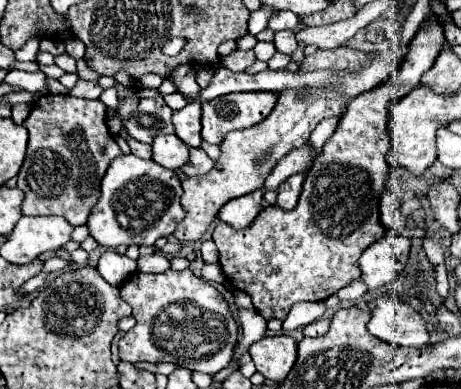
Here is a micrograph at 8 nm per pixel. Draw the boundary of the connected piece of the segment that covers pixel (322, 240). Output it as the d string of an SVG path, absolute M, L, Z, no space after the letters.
M430 17L412 39L398 75L388 83L368 93L362 93L348 103L346 113L342 115L334 135L324 143L322 153L314 159L310 171L306 173L304 189L296 209L284 211L268 205L246 229L232 229L226 223L218 223L216 229L212 231L212 241L218 247L220 255L218 263L222 267L222 273L226 275L230 285L252 297L252 303L262 317L284 321L294 303L324 301L326 297L334 295L340 287L352 283L354 279L360 279L358 257L366 247L370 247L386 233L384 225L380 225L378 203L382 191L386 189L386 175L390 169L388 151L392 143L386 129L388 109L392 102L402 99L412 89L416 89L422 73L434 65L438 53L442 51L442 45L444 45L444 29L438 21Z

